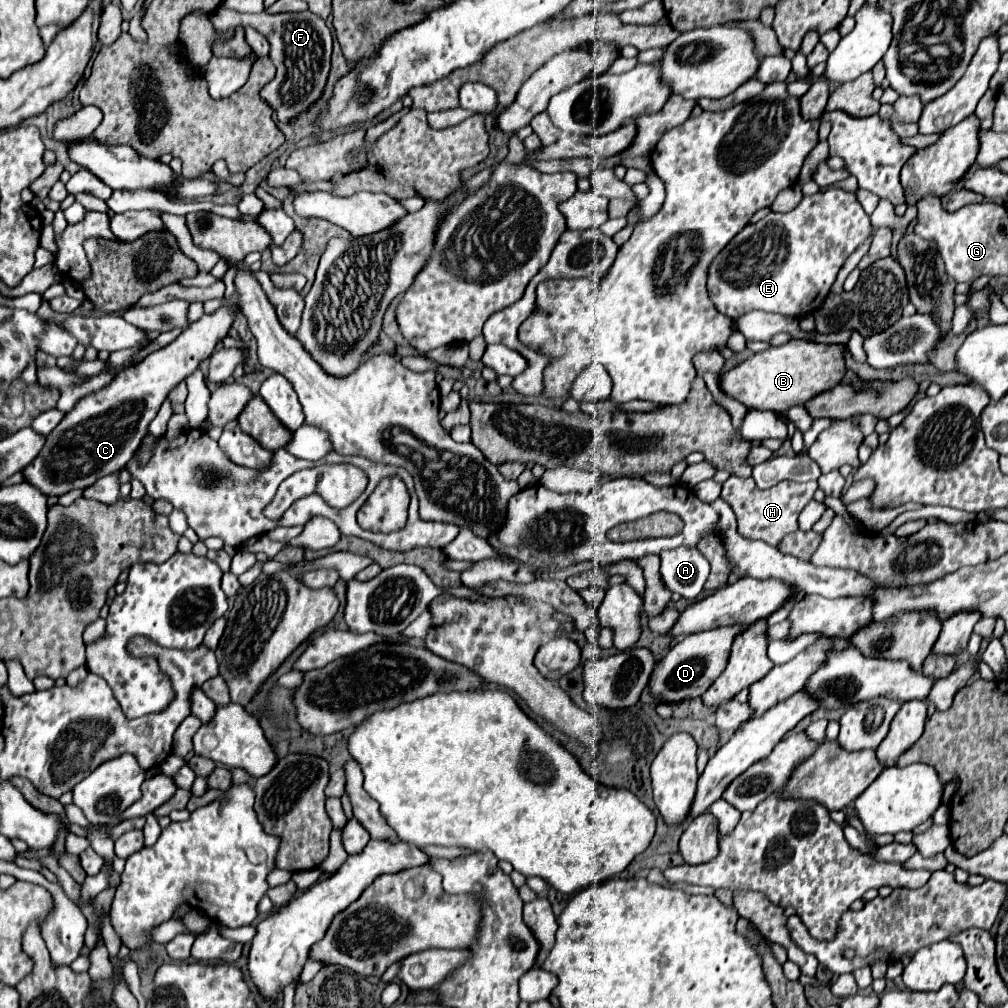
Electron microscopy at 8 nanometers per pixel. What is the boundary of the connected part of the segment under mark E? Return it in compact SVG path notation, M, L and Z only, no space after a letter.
M828 188L814 196L804 196L802 202L786 214L770 212L756 224L742 228L716 256L708 268L708 296L716 310L728 318L738 318L750 310L778 312L784 316L802 316L814 312L828 296L838 270L846 258L870 236L872 224L860 206L856 194L838 188Z

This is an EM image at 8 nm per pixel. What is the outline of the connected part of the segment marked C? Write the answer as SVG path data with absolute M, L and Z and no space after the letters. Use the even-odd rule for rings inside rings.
M218 308L210 316L202 316L190 324L172 344L148 354L140 364L130 366L114 376L102 390L80 398L72 412L46 436L44 448L24 470L24 482L32 484L44 496L62 496L74 488L88 488L98 478L114 474L132 458L142 438L148 434L148 424L156 416L168 392L186 376L190 376L202 360L206 360L214 346L228 336L234 314L228 308Z

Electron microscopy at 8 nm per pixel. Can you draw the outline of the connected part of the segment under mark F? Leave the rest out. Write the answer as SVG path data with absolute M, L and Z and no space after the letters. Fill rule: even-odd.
M220 6L216 12L210 14L210 20L218 30L252 26L268 40L270 44L268 56L276 66L276 76L260 90L260 96L276 112L280 122L284 124L292 122L322 96L330 72L332 34L320 16L312 14L310 10L298 14L266 14L266 12L242 14Z

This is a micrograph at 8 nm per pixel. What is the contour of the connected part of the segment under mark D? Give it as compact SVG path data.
M734 624L734 626L726 626L726 628L694 632L694 634L686 636L684 640L680 640L674 648L670 648L666 658L656 664L656 668L650 676L652 696L658 702L668 702L668 704L678 704L682 700L702 696L714 684L714 680L724 672L732 642L746 628L748 628L746 624Z

